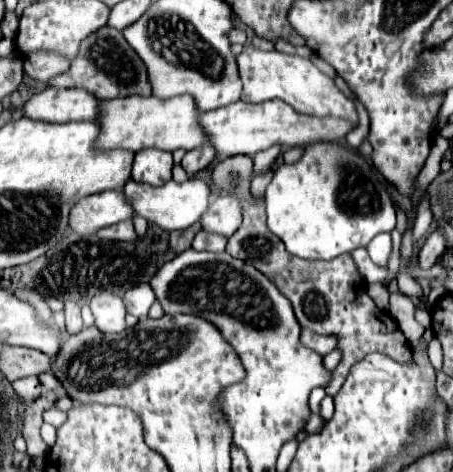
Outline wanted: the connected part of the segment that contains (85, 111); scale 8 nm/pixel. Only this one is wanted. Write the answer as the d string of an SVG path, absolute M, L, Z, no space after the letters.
M45 88L39 94L33 94L23 104L23 116L49 124L65 124L65 122L91 122L97 118L97 98L83 88Z

